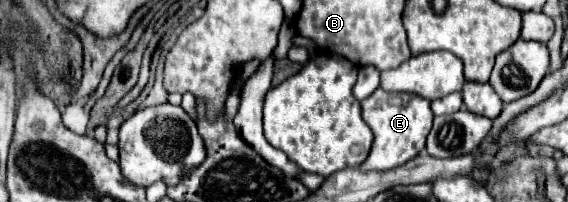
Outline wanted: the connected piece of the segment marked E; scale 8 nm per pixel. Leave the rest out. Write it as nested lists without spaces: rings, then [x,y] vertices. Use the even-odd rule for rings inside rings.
[[[378,88],[372,96],[362,100],[362,118],[370,126],[374,134],[372,150],[368,158],[358,166],[362,172],[384,172],[398,168],[418,156],[418,152],[426,144],[426,136],[432,128],[432,110],[430,110],[430,100],[420,98],[416,94],[398,94],[398,92],[384,92]]]

